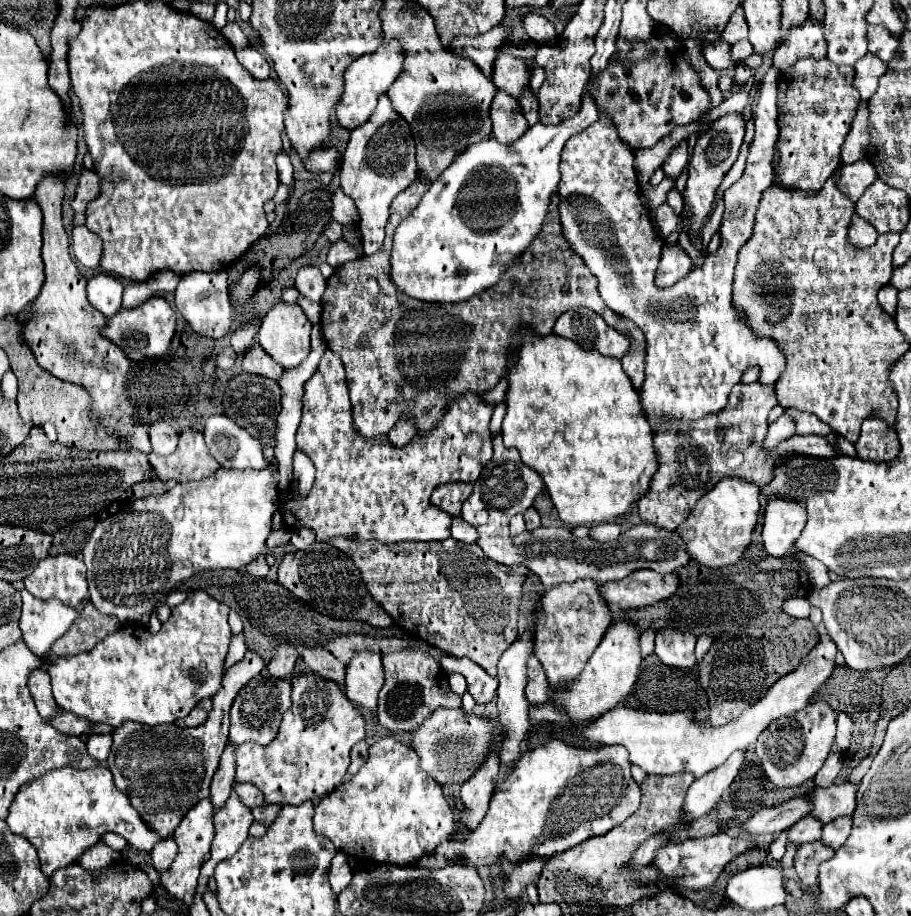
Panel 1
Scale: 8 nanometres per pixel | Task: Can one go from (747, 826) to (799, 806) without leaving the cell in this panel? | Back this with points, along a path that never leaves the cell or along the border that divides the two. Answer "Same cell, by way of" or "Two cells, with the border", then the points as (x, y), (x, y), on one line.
Same cell, by way of (791, 805)

